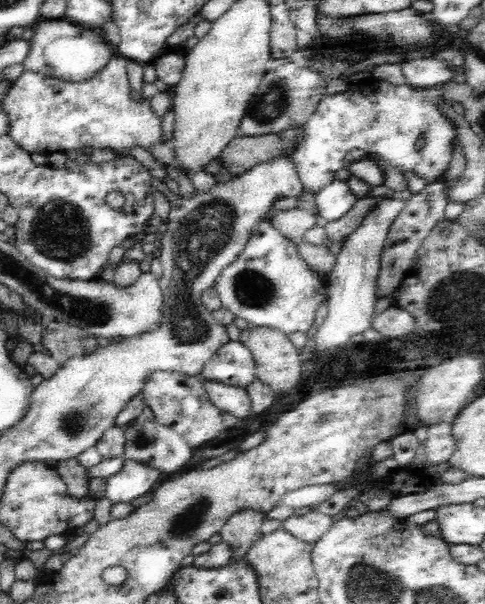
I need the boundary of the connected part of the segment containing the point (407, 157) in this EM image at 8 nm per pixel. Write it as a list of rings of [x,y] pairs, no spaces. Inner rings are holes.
[[[380,80],[349,85],[344,93],[322,99],[322,103],[318,103],[318,107],[306,121],[305,143],[295,154],[303,191],[316,195],[318,191],[330,185],[336,177],[336,171],[344,168],[344,157],[354,149],[360,149],[368,156],[377,155],[380,160],[390,161],[392,167],[398,167],[400,170],[414,171],[418,177],[425,178],[427,184],[438,179],[440,175],[445,175],[452,162],[452,152],[458,133],[457,126],[441,111],[443,103],[447,103],[443,95],[443,84],[428,89],[414,89],[408,84],[394,85]],[[420,141],[424,146],[421,152],[418,150]]]

